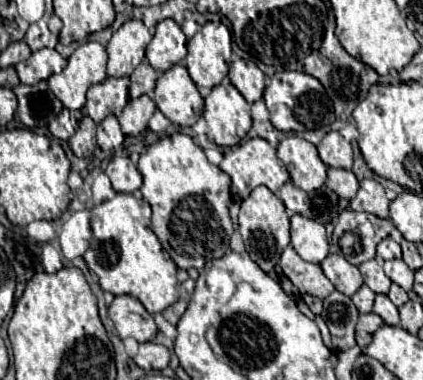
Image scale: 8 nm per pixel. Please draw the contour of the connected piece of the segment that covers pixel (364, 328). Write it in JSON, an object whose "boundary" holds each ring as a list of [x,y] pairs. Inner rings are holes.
{"boundary":[[[371,313],[371,315],[359,315],[359,323],[357,323],[357,345],[361,349],[365,349],[371,339],[373,339],[373,333],[383,325],[383,319],[379,319],[379,315]]]}

